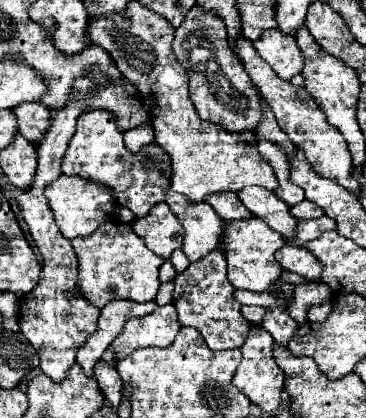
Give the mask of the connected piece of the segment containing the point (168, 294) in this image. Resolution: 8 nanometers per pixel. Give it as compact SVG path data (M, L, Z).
M165 282L165 284L159 286L159 292L157 292L155 302L159 306L165 306L165 304L171 304L173 302L173 282Z

